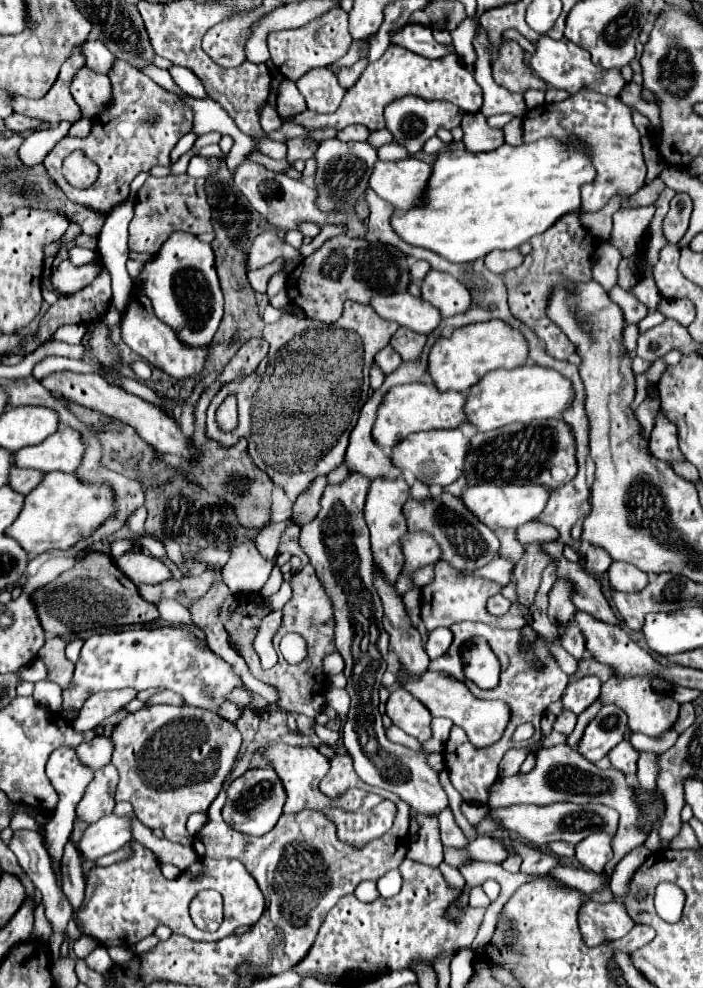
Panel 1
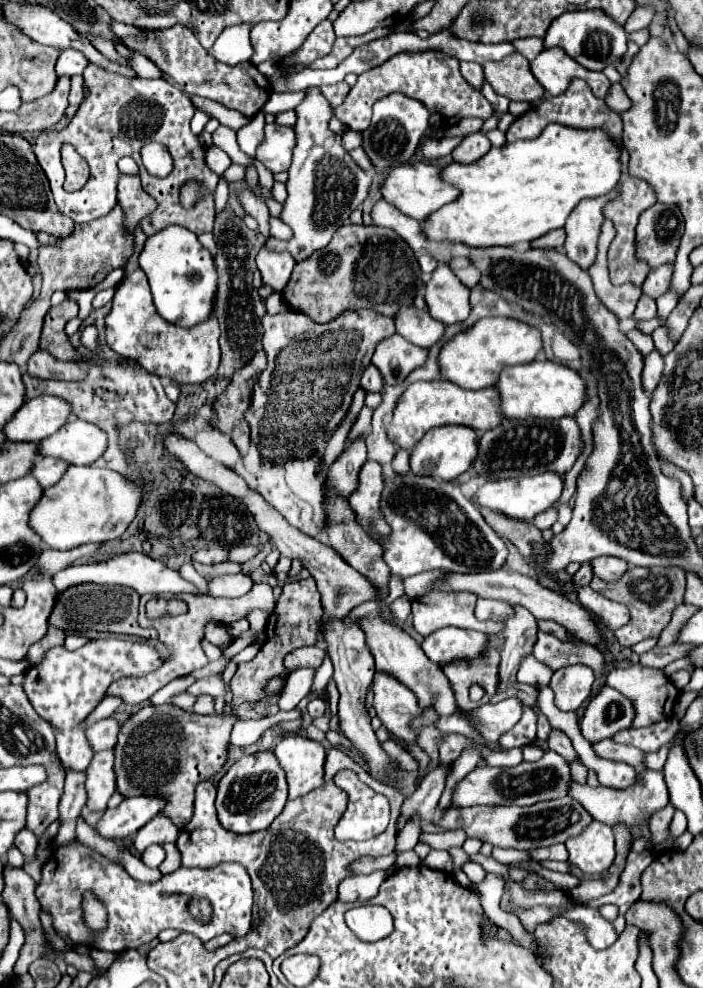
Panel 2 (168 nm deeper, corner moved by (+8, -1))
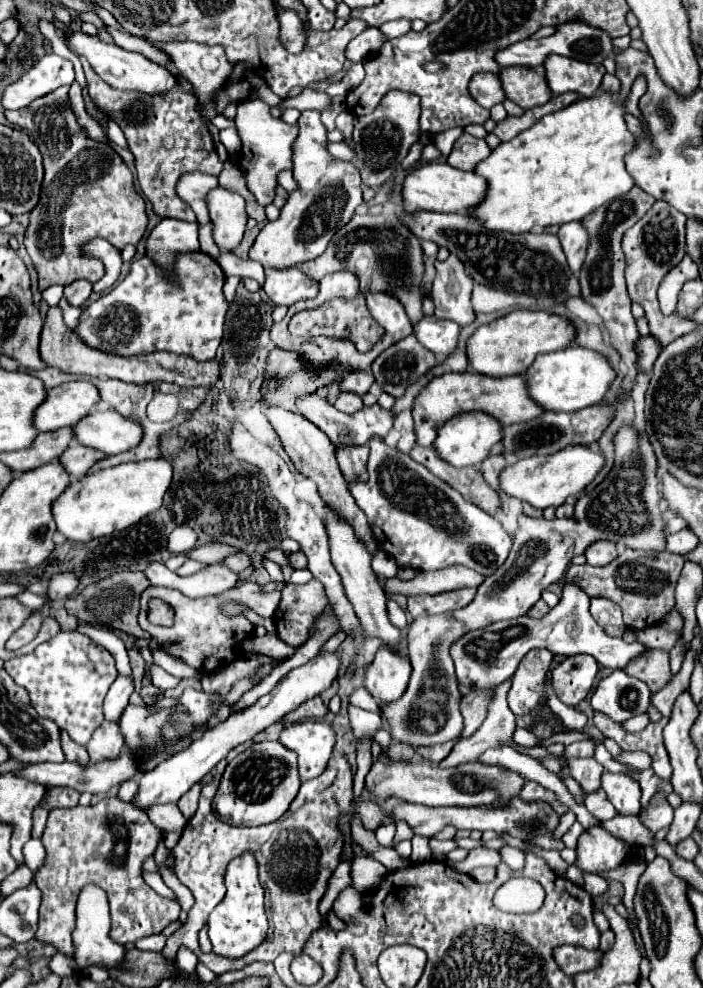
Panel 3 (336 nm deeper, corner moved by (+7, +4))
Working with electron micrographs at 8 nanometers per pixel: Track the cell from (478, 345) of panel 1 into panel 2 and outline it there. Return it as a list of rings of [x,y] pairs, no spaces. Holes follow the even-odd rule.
[[[483,318],[475,326],[459,332],[451,342],[447,342],[439,354],[443,378],[459,382],[461,388],[481,390],[493,386],[505,366],[525,364],[535,360],[541,352],[541,332],[515,318]]]

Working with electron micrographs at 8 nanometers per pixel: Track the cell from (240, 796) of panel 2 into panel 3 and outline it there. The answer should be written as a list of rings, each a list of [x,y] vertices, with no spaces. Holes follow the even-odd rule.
[[[260,741],[234,757],[222,775],[218,793],[214,797],[214,813],[228,825],[266,825],[280,819],[300,787],[296,753],[286,749],[280,741]]]

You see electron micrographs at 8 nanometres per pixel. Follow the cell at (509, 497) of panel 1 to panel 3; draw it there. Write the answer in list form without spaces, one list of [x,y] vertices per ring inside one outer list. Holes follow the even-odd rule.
[[[566,447],[554,455],[536,455],[504,467],[500,473],[500,491],[530,503],[536,509],[558,507],[566,501],[568,495],[582,495],[584,487],[596,477],[602,465],[604,457],[596,447]]]

